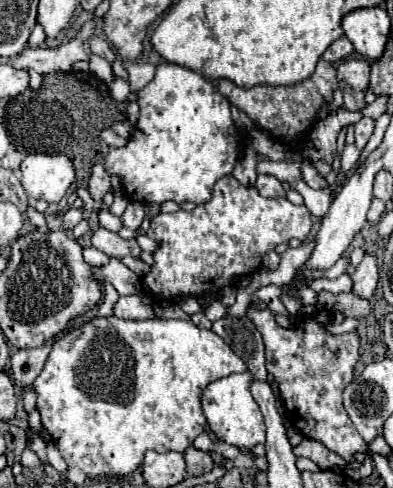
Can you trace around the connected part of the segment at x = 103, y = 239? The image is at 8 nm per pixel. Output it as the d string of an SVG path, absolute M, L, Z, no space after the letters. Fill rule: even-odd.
M98 228L92 232L92 246L112 258L122 258L122 256L138 258L138 254L140 254L140 246L134 238L124 240L116 232L110 232L106 228Z

